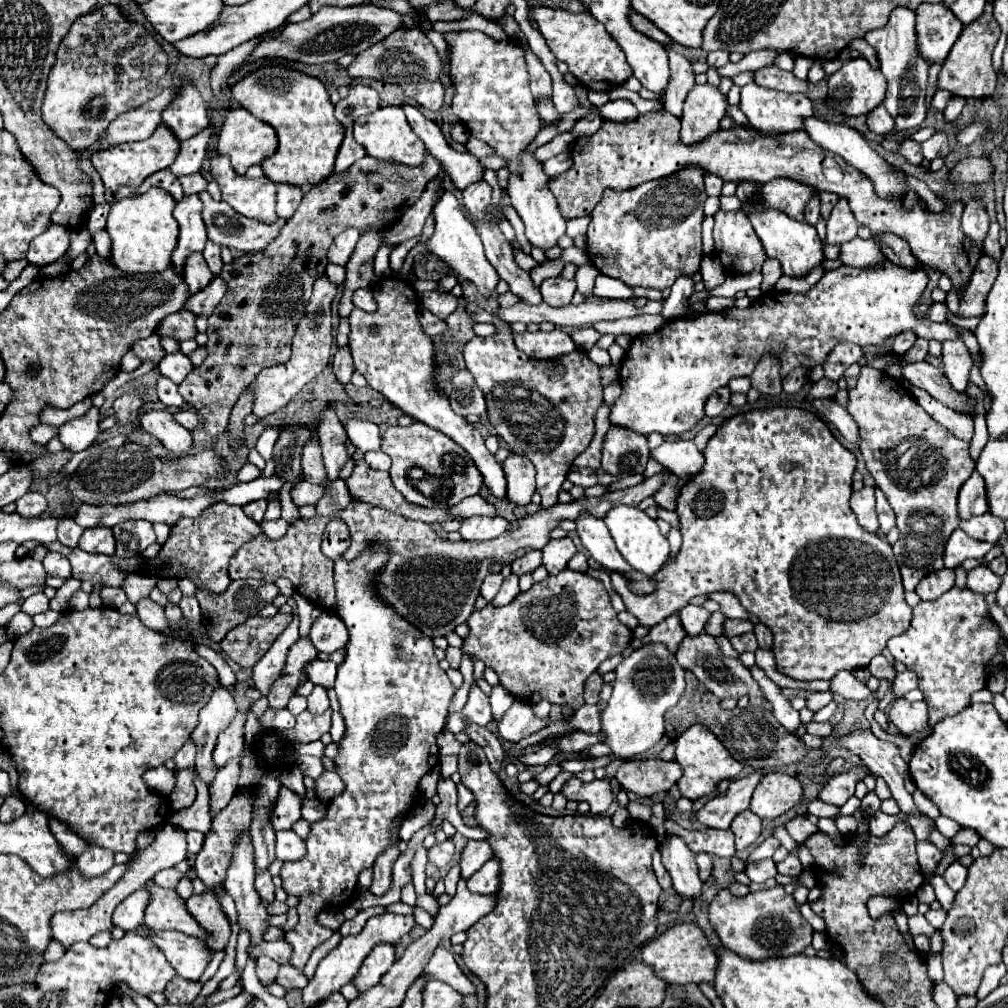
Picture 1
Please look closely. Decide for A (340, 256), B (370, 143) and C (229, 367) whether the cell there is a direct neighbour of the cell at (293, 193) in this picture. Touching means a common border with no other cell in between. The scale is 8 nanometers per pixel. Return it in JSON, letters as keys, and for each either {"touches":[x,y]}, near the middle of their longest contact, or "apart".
{"A":"apart","B":"apart","C":{"touches":[298,206]}}

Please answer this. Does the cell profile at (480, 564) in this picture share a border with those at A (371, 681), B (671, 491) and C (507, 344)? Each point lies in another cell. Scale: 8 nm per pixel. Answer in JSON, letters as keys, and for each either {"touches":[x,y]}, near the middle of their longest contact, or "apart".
{"A":{"touches":[378,589]},"B":{"touches":[662,485]},"C":{"touches":[549,507]}}

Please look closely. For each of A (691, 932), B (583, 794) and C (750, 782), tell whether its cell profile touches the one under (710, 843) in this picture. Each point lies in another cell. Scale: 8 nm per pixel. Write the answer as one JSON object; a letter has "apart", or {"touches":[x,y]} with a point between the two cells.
{"A":"apart","B":"apart","C":{"touches":[718,828]}}

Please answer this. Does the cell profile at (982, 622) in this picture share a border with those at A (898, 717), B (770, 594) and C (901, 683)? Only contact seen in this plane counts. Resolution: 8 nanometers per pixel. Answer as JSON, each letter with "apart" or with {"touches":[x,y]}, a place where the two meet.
{"A":{"touches":[927,719]},"B":{"touches":[903,631]},"C":{"touches":[916,675]}}

